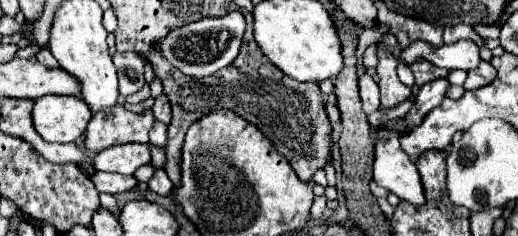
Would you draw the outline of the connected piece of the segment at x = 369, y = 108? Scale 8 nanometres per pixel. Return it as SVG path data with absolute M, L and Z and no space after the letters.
M363 75L359 79L359 94L363 103L363 113L365 115L375 113L379 107L379 87L369 75Z

